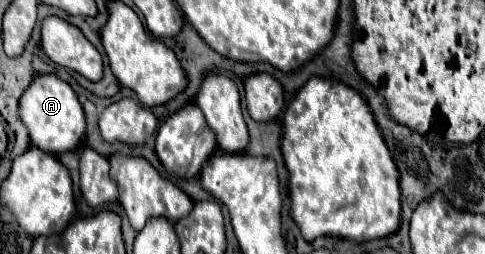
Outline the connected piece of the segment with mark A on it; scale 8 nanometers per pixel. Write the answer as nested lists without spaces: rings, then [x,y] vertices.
[[[36,75],[30,83],[30,87],[22,93],[20,105],[18,105],[20,119],[24,121],[32,145],[38,149],[60,155],[64,151],[72,151],[82,143],[86,121],[84,121],[84,109],[72,91],[72,87],[56,77],[56,75]]]

